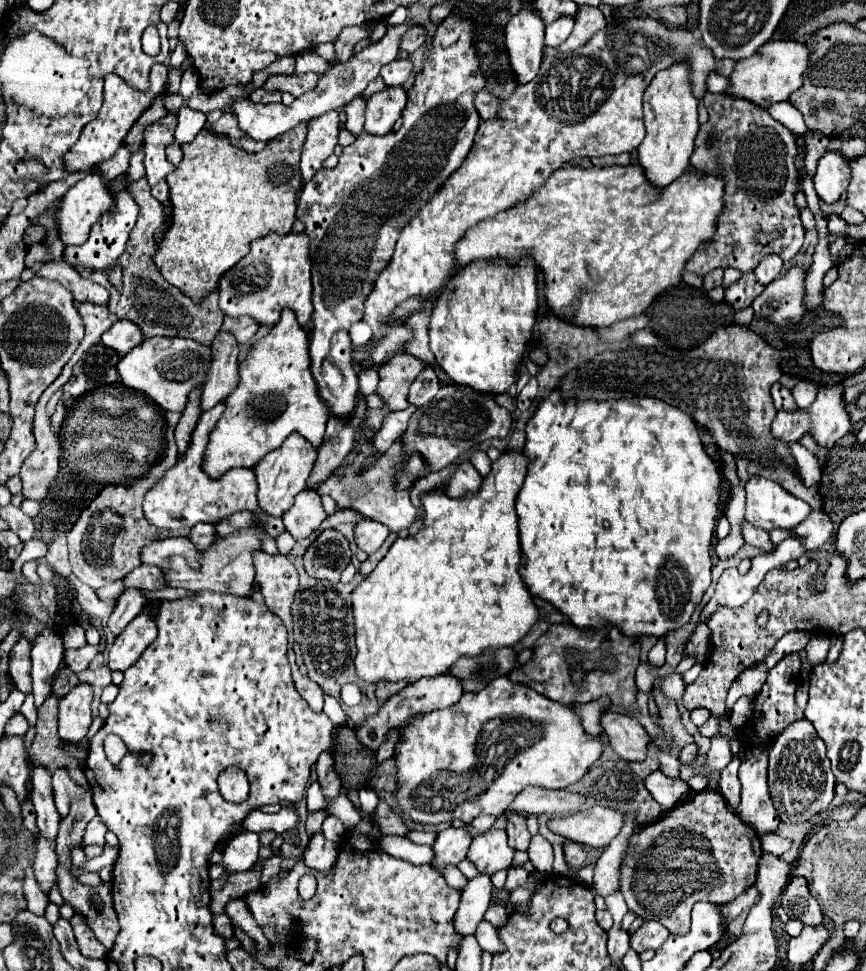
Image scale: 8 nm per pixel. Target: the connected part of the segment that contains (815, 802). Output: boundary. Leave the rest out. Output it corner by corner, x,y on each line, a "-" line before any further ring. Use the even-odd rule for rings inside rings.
797,720
789,724
769,748
769,792
773,806
785,824
803,824
813,816
827,810
835,796
835,776
831,772
829,758
825,756
825,744
817,736
809,720

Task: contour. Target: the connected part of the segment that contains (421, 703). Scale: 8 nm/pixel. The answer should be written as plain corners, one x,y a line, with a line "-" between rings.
447,674
447,676
431,676
431,678
423,678
423,680
417,680
415,684
407,684
401,692
393,694
381,708
375,716
369,716
363,724
355,726
355,734
359,738
359,742
371,750
371,752
377,752
379,746
387,740
387,734
395,728
397,730
397,736
403,734
403,728
407,726
407,720
411,720
411,716
419,716
423,712
431,712
431,710
439,710
439,708
447,708
447,706
453,706
459,698
463,696
463,688
461,688
461,682

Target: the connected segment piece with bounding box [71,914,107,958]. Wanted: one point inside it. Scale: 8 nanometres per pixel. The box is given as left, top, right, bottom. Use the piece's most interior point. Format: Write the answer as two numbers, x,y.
89,946

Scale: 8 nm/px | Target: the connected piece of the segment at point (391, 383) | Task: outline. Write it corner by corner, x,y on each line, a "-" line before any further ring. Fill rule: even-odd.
395,356
389,362
385,362
377,372
379,372
379,384
375,394
383,400
383,406
389,410
397,412
409,406
407,402
407,392
415,376
421,372
423,364
415,356

